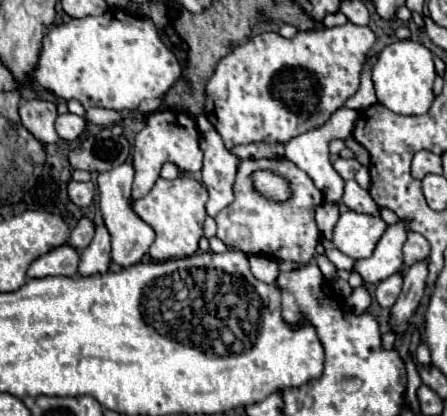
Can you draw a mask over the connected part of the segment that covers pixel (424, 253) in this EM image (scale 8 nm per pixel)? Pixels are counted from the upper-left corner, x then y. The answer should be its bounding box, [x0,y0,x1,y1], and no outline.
[403,231,429,265]

